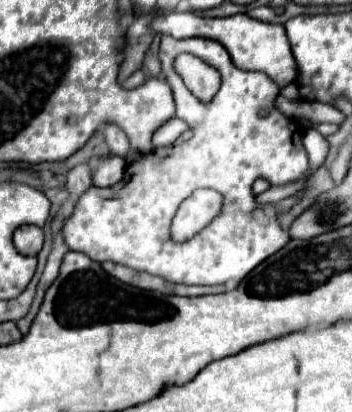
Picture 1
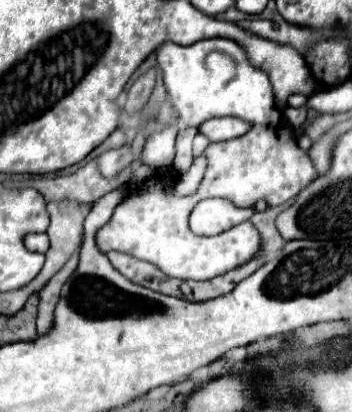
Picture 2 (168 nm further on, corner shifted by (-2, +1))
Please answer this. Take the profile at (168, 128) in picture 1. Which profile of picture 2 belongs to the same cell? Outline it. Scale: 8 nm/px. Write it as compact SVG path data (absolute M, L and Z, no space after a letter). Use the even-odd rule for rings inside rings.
M220 117L220 119L210 119L198 127L198 132L206 135L210 141L228 141L234 137L240 137L252 127L248 121L236 119L236 117Z

